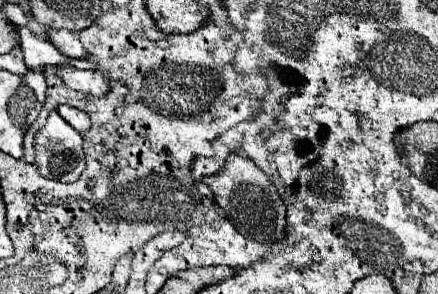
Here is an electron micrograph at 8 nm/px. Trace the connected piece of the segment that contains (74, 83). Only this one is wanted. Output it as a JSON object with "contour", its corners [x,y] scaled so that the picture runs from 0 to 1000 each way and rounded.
{"contour":[[[146,221],[142,235],[132,235],[132,248],[142,255],[146,282],[174,310],[205,316],[219,330],[228,330],[247,310],[247,276],[219,241],[183,241],[183,235]]]}

